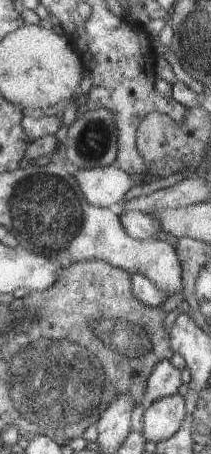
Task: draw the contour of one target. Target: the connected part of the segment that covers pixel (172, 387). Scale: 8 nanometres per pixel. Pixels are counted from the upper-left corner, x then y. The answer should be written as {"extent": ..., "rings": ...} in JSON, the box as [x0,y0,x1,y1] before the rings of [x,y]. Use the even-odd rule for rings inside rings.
{"extent":[142,360,183,404],"rings":[[[168,360],[156,363],[146,381],[142,403],[149,404],[167,396],[177,395],[183,384],[180,373]]]}

